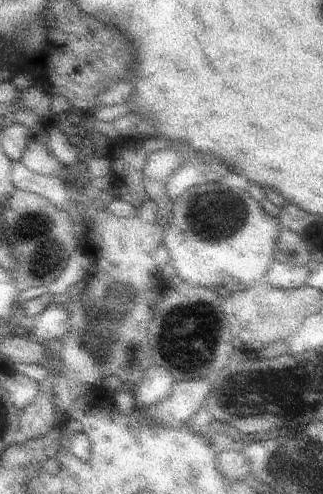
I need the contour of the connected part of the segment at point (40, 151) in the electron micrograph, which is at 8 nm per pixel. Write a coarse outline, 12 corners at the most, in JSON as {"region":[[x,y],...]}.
{"region":[[34,141],[22,155],[26,167],[44,176],[63,176],[65,164]]}

